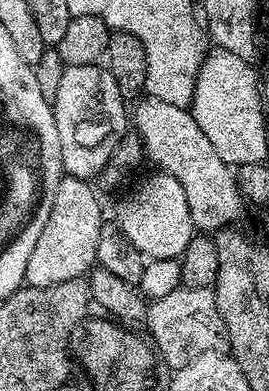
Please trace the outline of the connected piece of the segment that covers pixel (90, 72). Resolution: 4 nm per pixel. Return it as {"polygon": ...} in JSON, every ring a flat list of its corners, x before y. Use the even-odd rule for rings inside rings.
{"polygon":[[105,65,67,66,52,104,60,132,62,168,71,178,90,180,101,175,114,150,128,133,128,102],[127,106,127,110,126,110],[127,126,127,127,126,127]]}

